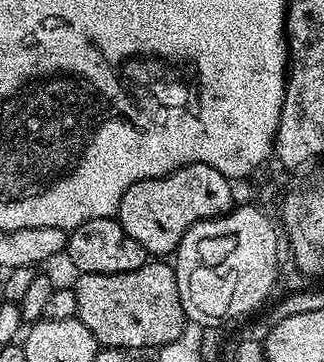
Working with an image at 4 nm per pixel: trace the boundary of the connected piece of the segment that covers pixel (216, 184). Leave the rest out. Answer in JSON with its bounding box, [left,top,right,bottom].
[116,164,235,256]

